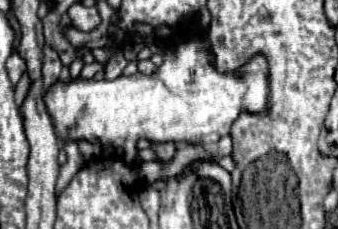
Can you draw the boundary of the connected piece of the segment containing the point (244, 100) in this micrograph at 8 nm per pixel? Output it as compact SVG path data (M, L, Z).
M192 40L192 42L182 42L178 44L176 48L172 48L166 56L164 56L164 64L158 68L158 72L154 72L152 76L146 76L146 74L134 74L134 76L118 76L116 80L84 80L84 78L76 78L76 80L70 80L68 84L66 82L56 82L52 84L46 94L44 94L44 104L50 112L50 118L54 120L54 130L56 130L56 136L60 142L64 140L74 140L74 142L80 142L80 140L86 140L86 142L92 142L92 144L100 144L102 148L114 148L114 150L123 150L123 158L129 161L129 164L135 164L138 160L136 142L140 138L144 140L150 140L150 142L188 142L188 144L214 144L218 142L222 136L226 136L230 132L230 126L232 122L238 118L240 110L246 110L246 112L264 112L266 110L266 104L268 104L268 80L266 80L266 60L264 56L254 56L246 66L242 66L236 74L218 74L218 70L210 64L208 60L208 52L210 52L210 46L206 40Z

